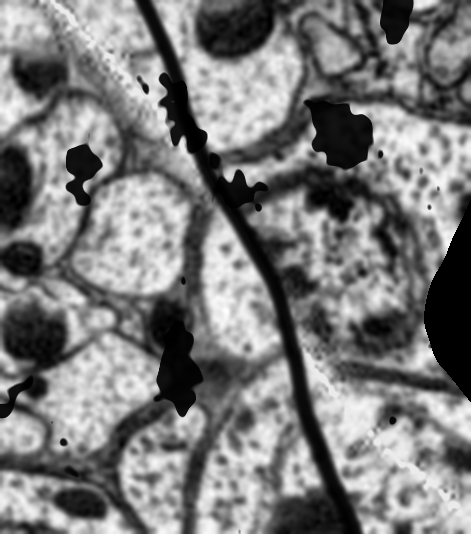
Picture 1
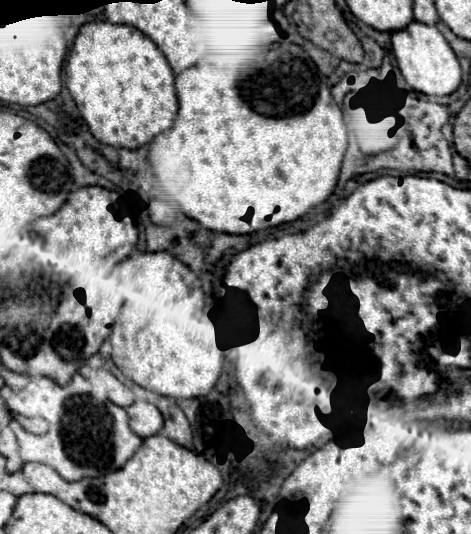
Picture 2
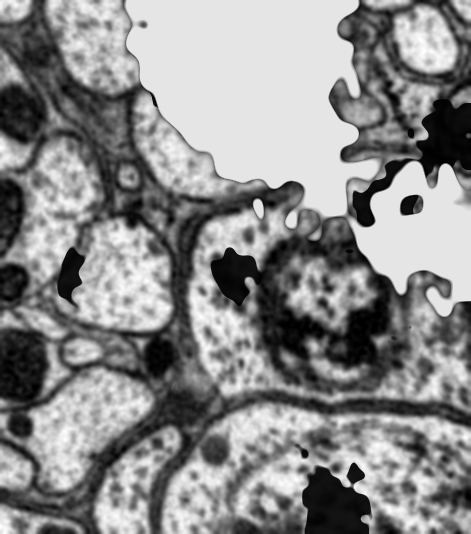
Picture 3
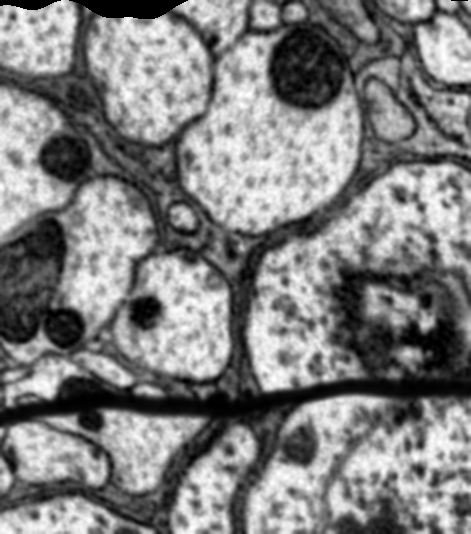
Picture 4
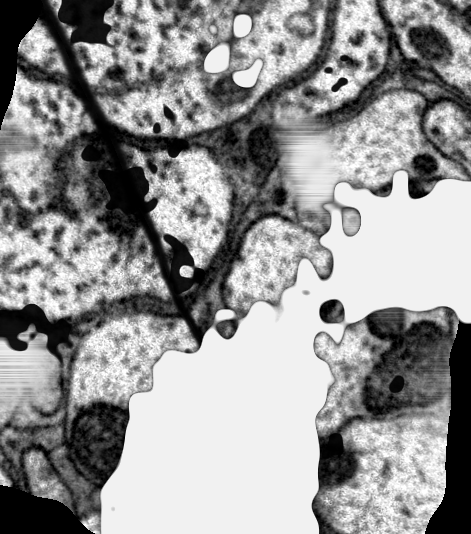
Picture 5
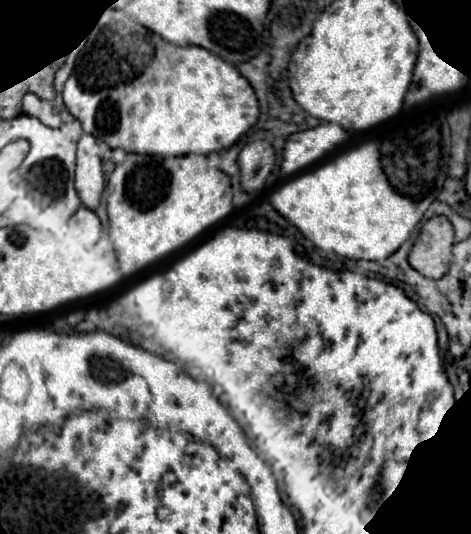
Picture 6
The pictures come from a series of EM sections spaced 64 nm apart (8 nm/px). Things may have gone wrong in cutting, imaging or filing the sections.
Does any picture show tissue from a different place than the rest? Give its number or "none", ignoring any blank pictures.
none

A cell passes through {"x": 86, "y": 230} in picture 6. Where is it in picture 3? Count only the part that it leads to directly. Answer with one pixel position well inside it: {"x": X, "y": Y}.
{"x": 81, "y": 351}

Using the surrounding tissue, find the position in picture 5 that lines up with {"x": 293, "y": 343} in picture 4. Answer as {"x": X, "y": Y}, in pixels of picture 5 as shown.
{"x": 186, "y": 219}

